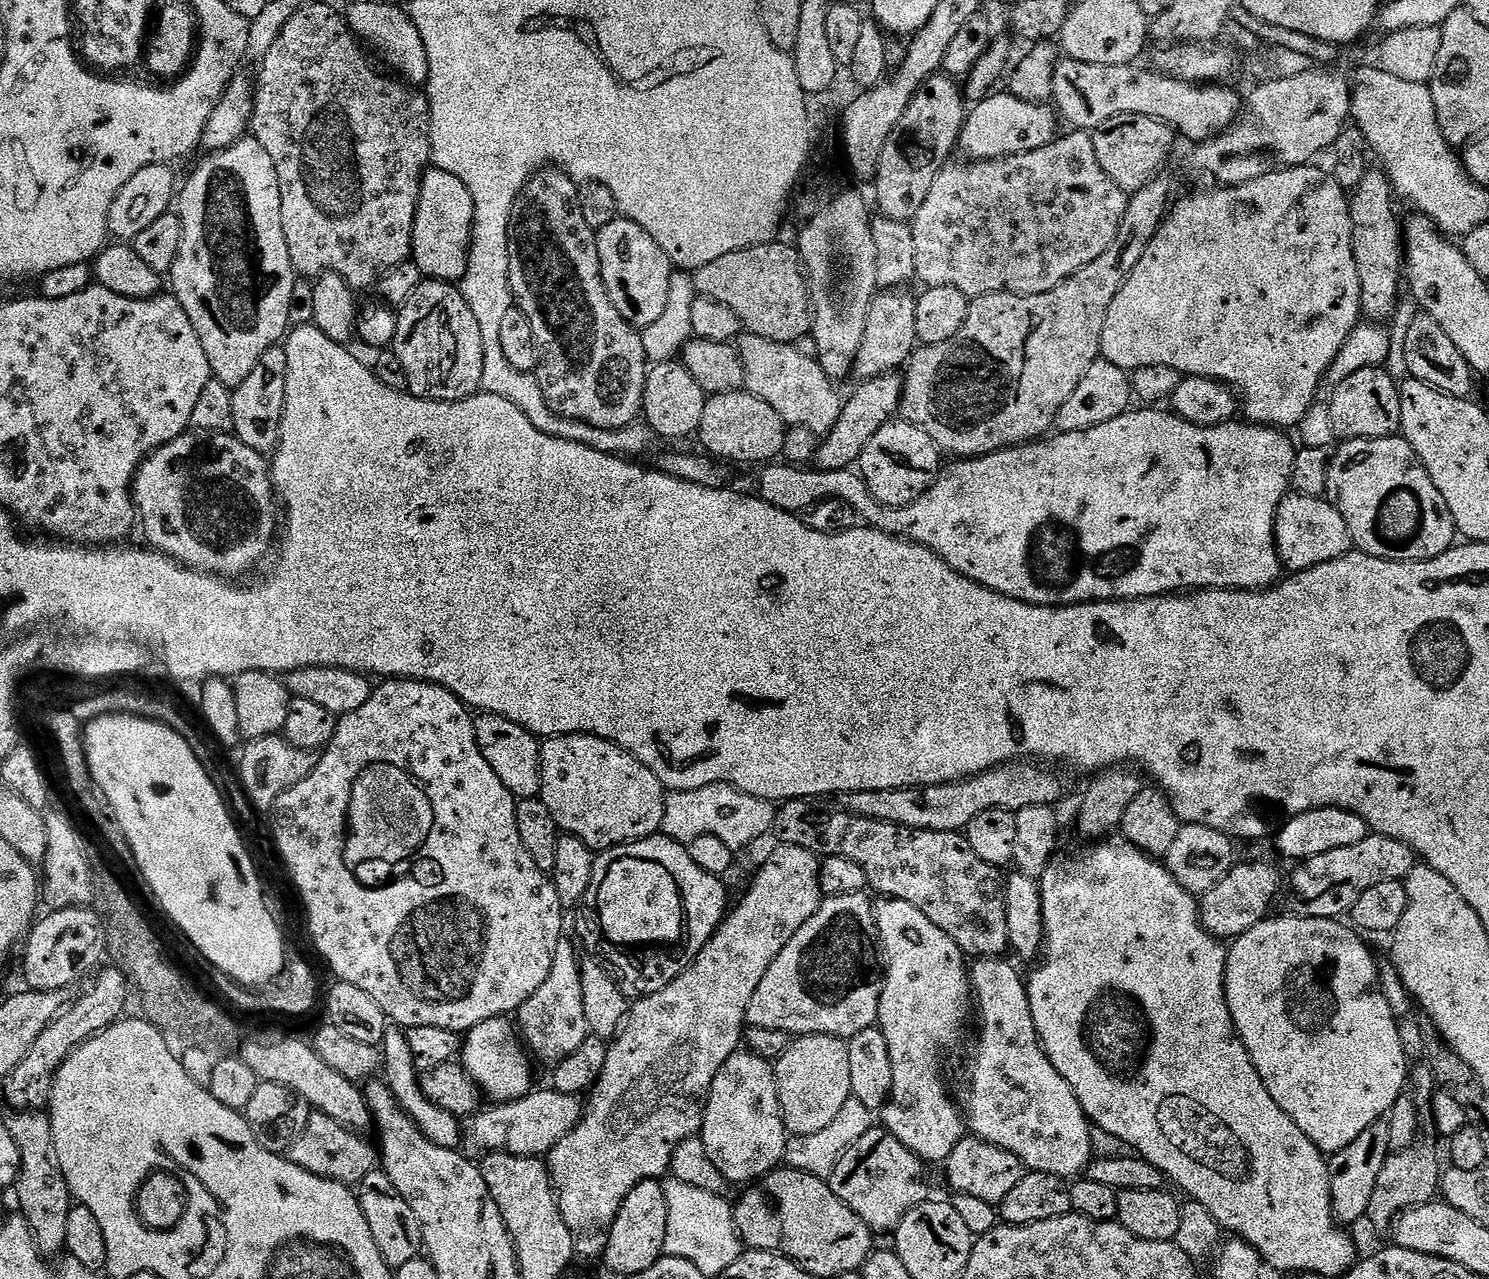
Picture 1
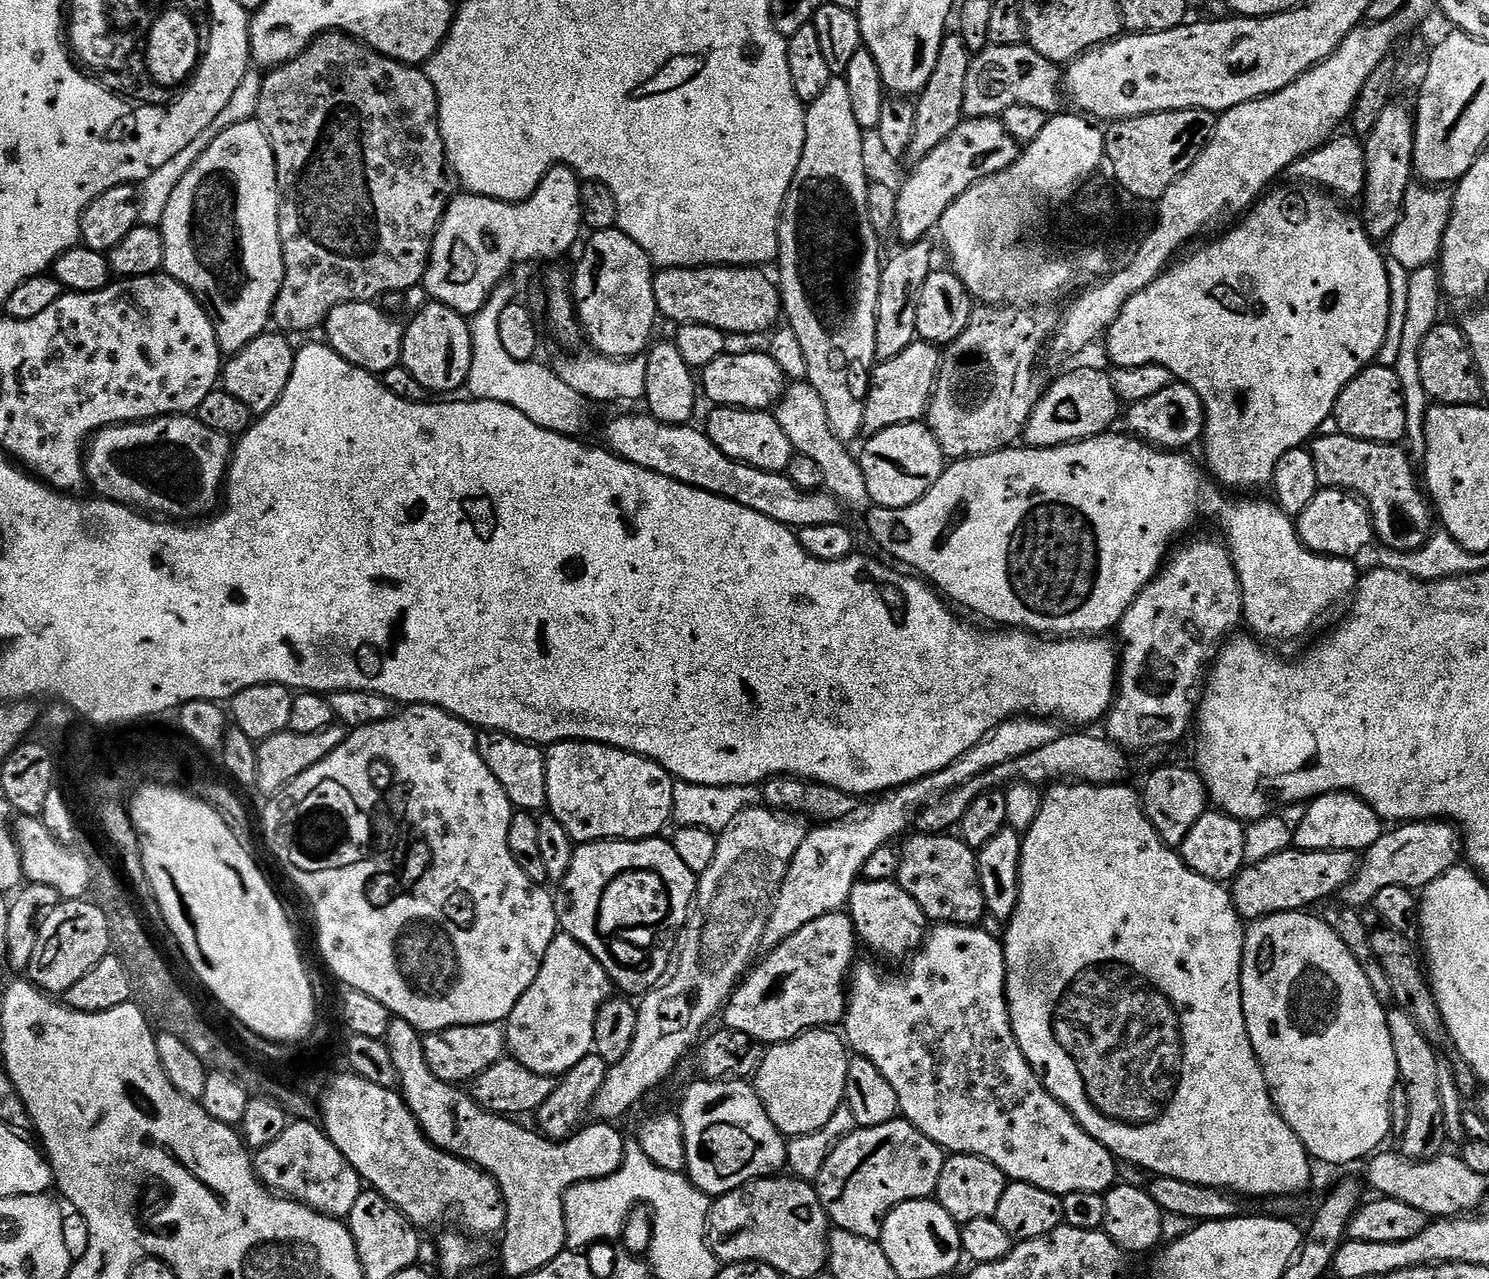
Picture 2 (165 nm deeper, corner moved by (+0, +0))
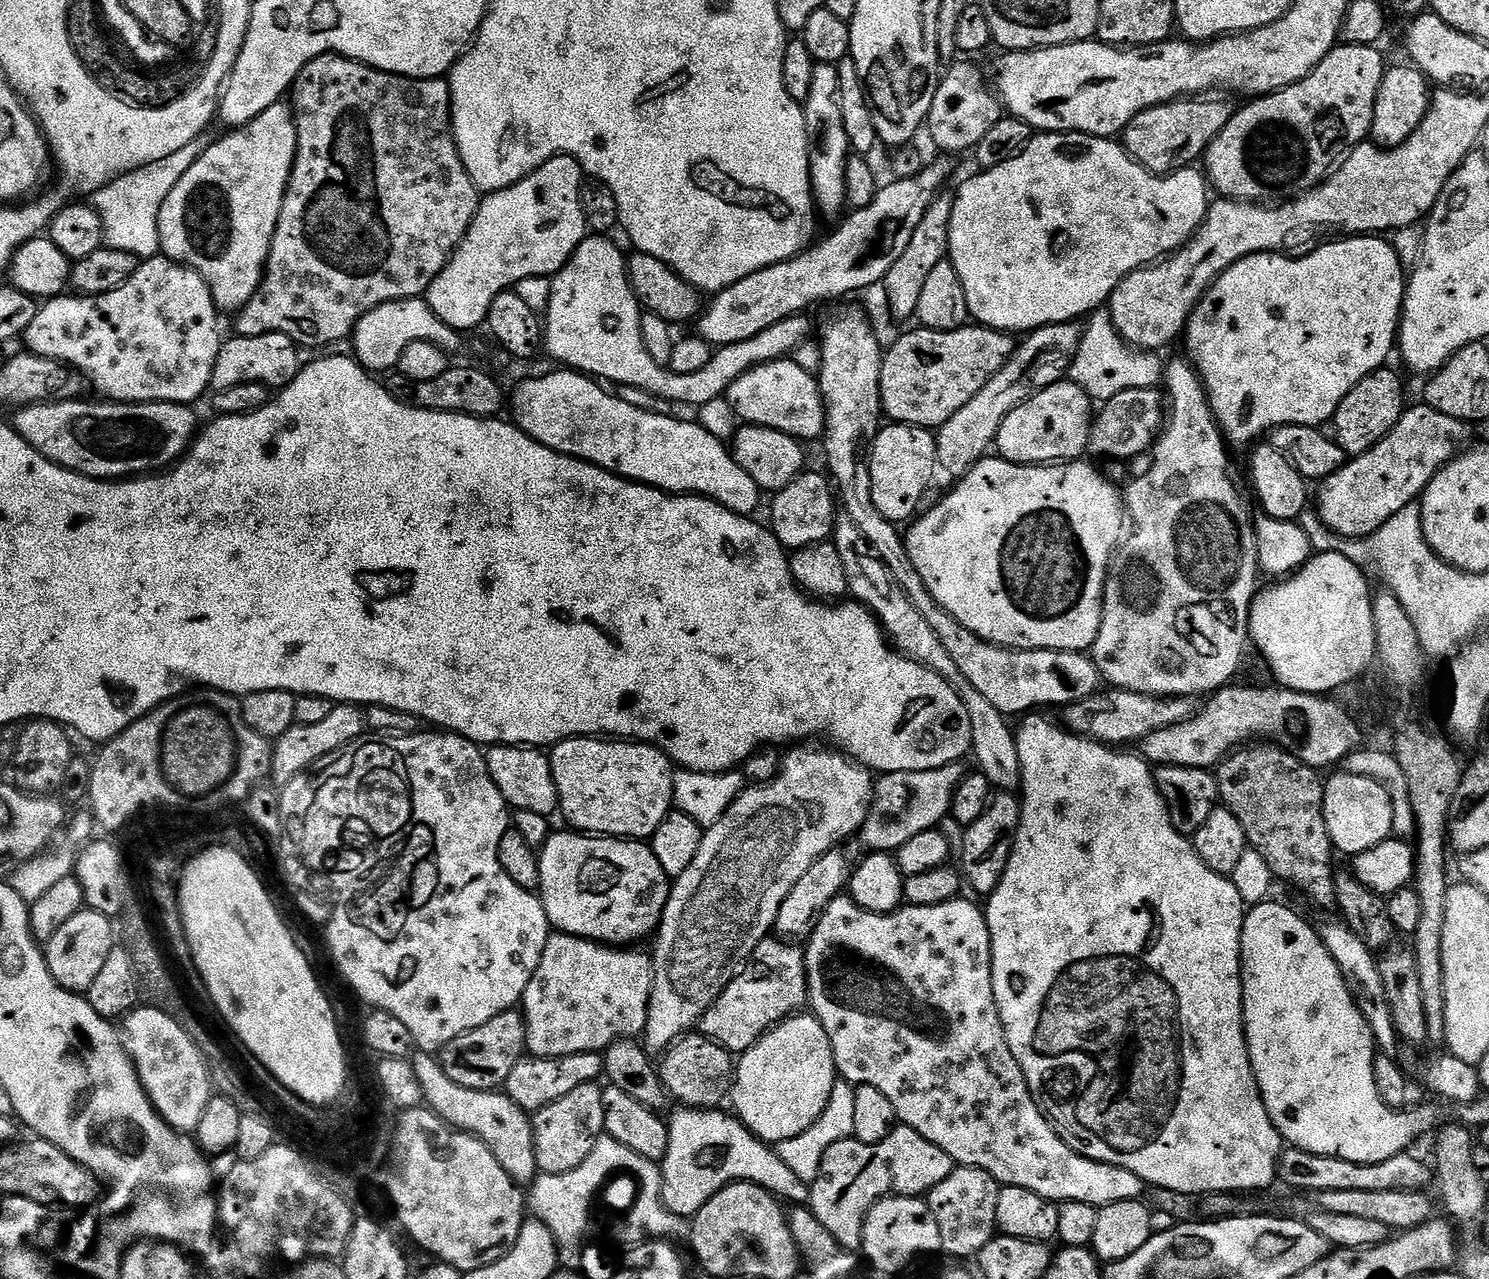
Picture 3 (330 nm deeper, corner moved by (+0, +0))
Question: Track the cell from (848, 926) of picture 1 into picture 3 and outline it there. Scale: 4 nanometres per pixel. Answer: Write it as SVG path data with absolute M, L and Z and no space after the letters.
M769 938L758 942L750 959L739 969L739 971L741 970L740 976L733 975L729 979L722 994L701 1017L698 1025L699 1031L712 1040L716 1040L729 1052L739 1054L756 1043L769 1028L781 1020L799 1013L803 1009L800 1007L805 1007L808 1004L808 976L804 972L804 948L796 944L799 943L789 942L784 938Z

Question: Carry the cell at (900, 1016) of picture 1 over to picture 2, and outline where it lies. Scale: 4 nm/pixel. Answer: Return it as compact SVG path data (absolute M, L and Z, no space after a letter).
M859 879L850 894L846 911L852 917L857 937L868 943L872 952L880 956L904 956L917 951L924 943L930 928L930 921L923 910L902 890L895 880L874 881Z

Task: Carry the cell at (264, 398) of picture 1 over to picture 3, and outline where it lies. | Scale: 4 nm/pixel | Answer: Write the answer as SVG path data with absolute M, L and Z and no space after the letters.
M262 334L261 336L233 335L220 345L218 362L214 362L211 387L216 392L230 390L243 384L262 384L269 390L279 390L287 386L302 367L301 349L286 334Z

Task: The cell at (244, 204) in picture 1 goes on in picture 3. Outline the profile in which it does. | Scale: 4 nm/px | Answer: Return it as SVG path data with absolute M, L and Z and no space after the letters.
M281 102L270 106L270 110L263 112L257 120L252 120L245 128L231 131L228 136L228 140L220 140L217 144L210 145L208 149L203 149L194 164L190 166L190 170L187 170L182 180L174 186L174 190L170 191L170 196L166 198L165 204L162 206L161 216L158 218L158 234L160 235L160 252L176 264L193 268L206 282L216 307L221 313L232 312L231 314L236 314L248 305L250 298L254 298L254 294L260 288L260 283L264 281L264 273L268 266L268 255L272 249L272 239L276 233L278 218L282 210L284 192L288 188L288 180L292 177L292 167L296 161L296 118L293 105L288 102Z

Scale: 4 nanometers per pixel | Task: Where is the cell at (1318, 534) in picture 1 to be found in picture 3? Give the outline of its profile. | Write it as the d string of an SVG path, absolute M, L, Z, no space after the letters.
M1417 402L1413 408L1411 405L1398 418L1394 430L1386 434L1386 438L1382 438L1382 442L1378 442L1360 456L1351 457L1319 485L1320 497L1317 500L1315 497L1314 504L1320 507L1321 522L1330 531L1337 532L1348 540L1359 541L1361 538L1373 536L1382 525L1390 522L1390 518L1394 518L1394 514L1398 514L1398 510L1419 501L1428 488L1429 482L1444 469L1444 465L1460 455L1462 449L1469 443L1467 440L1472 436L1468 428L1471 427L1466 426L1465 421L1450 418L1450 414L1442 414L1428 404Z

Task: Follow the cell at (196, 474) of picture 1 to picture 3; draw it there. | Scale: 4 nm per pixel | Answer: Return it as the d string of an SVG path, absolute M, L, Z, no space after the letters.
M84 398L54 400L21 408L15 413L16 433L59 468L69 468L93 480L111 481L171 468L198 435L196 416L186 404L87 404L86 401Z

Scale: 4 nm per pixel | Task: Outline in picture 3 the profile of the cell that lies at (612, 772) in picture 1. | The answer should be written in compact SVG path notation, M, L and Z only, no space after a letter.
M570 736L567 740L551 745L550 759L552 762L552 773L554 774L554 786L560 799L558 805L559 815L564 815L564 820L569 829L585 834L599 834L601 836L615 836L617 838L631 838L643 841L650 838L656 832L658 826L665 820L669 812L673 811L672 803L672 778L674 775L674 764L667 754L661 752L655 744L647 742L629 742L624 738L597 738L594 736Z

